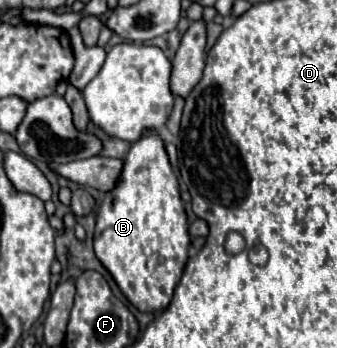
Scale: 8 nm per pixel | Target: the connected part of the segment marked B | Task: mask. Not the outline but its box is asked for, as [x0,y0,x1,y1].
[95,129,191,311]

